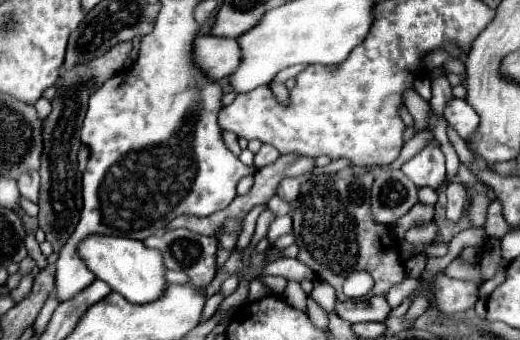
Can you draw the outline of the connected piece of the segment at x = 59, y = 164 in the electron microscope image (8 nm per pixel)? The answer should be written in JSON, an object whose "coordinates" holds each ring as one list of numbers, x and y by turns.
{"coordinates":[[122,42,110,48,108,54,100,56,98,60,92,60,90,64,78,64,62,74,62,78,56,82,56,96,52,100,52,112,42,122,42,136,44,136,44,152,42,152,42,166,40,166,40,178,42,188,38,196,38,222,40,228,46,232,46,240,54,246,54,252,58,252,68,238,72,236,82,210,82,174,78,170,78,148,80,142,80,128,86,114,88,98,100,88,110,76,120,72,124,64,128,62,132,52,132,42]]}

